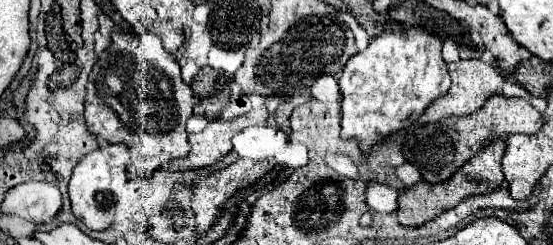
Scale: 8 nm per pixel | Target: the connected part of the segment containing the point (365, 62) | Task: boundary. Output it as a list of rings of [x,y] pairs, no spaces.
[[[410,27],[406,31],[384,31],[370,39],[368,47],[348,59],[344,65],[338,85],[342,93],[342,139],[356,137],[360,141],[360,149],[368,151],[382,137],[414,123],[424,109],[440,95],[444,95],[450,87],[450,75],[446,69],[446,61],[440,55],[442,39],[424,27]]]

